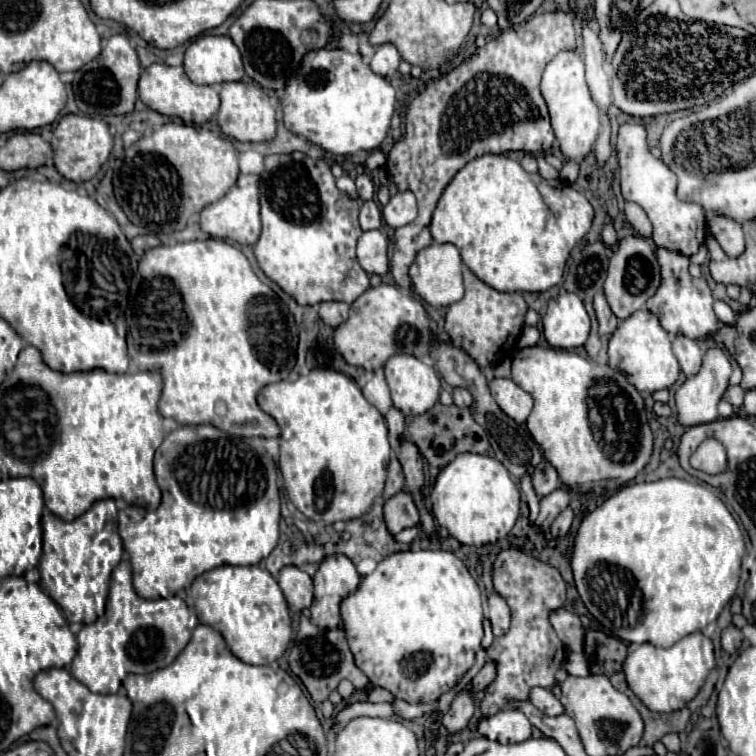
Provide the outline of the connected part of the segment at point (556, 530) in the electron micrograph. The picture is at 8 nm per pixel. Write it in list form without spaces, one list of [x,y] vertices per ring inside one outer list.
[[[568,507],[568,509],[564,509],[556,519],[554,519],[554,523],[552,523],[552,527],[550,527],[550,533],[552,533],[552,537],[560,537],[560,535],[566,535],[568,531],[570,531],[570,525],[572,525],[572,519],[574,519],[574,513],[572,513],[572,509]]]

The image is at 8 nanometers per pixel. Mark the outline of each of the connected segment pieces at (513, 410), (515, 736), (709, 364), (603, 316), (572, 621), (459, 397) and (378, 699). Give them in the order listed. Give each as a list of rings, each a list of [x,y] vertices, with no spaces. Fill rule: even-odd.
[[[494,379],[490,383],[490,393],[494,393],[494,401],[516,423],[524,423],[532,411],[532,397],[512,379]]]
[[[502,709],[478,723],[478,733],[498,743],[520,743],[530,739],[532,725],[518,709]]]
[[[714,347],[714,349],[708,349],[704,353],[704,363],[702,363],[702,369],[694,375],[694,377],[688,377],[684,381],[684,385],[676,391],[676,409],[678,409],[678,421],[686,427],[692,427],[692,425],[698,425],[698,423],[710,423],[714,419],[718,419],[718,401],[720,397],[724,395],[726,387],[728,387],[728,377],[732,373],[732,365],[728,361],[728,357],[724,355],[722,349]]]
[[[598,293],[594,297],[594,309],[596,309],[596,317],[598,317],[598,323],[600,323],[600,335],[608,335],[616,329],[618,325],[618,319],[616,315],[610,311],[610,305],[606,303],[606,295],[604,293]]]
[[[556,609],[550,613],[550,623],[556,629],[560,641],[574,653],[582,653],[584,651],[584,639],[586,639],[586,629],[580,621],[580,617],[572,611]]]
[[[460,387],[454,389],[452,397],[454,397],[454,405],[456,407],[470,407],[472,405],[472,395],[466,389],[460,389]]]
[[[372,689],[370,693],[368,693],[368,701],[370,703],[394,703],[396,699],[390,695],[390,691],[386,691],[386,689]]]

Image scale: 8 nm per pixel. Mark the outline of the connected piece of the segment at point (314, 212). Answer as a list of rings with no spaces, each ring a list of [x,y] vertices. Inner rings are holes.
[[[290,153],[290,155],[270,155],[266,157],[266,171],[260,177],[260,215],[262,215],[262,235],[254,247],[254,255],[256,261],[260,265],[260,269],[266,273],[266,277],[274,283],[278,283],[282,287],[284,293],[292,295],[296,299],[298,305],[318,305],[324,301],[344,301],[348,305],[354,303],[354,299],[358,299],[358,295],[362,295],[362,291],[370,289],[370,275],[366,271],[362,271],[354,251],[356,251],[356,243],[358,243],[358,235],[362,235],[362,229],[358,225],[358,211],[360,211],[360,203],[356,199],[352,199],[350,195],[342,193],[336,183],[334,183],[334,175],[330,171],[330,167],[322,161],[322,159],[310,159],[306,153]]]

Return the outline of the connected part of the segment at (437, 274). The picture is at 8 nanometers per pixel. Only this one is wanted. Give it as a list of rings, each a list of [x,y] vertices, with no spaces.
[[[432,243],[430,247],[424,247],[418,251],[414,263],[410,265],[410,281],[414,293],[430,303],[432,307],[442,307],[442,305],[452,305],[464,295],[464,285],[462,285],[462,261],[460,253],[454,245],[450,243]]]

